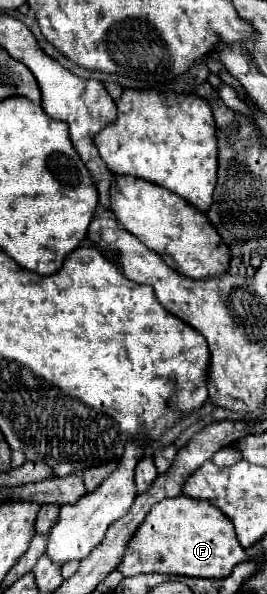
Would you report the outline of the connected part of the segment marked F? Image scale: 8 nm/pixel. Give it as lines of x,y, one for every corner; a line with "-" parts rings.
182,494
162,500
148,512
144,524
136,530
132,544
128,544
128,552
118,570
124,576
166,572
194,578
226,578
236,564
246,560
248,554
238,544
232,522
214,504

